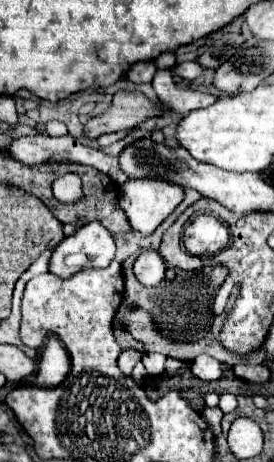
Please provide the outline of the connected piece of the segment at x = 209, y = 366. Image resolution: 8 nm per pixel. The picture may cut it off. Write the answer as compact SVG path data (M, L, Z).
M200 355L198 361L192 361L190 363L190 371L192 371L194 377L198 377L202 381L214 381L214 379L220 379L222 377L220 363L214 361L208 355Z

